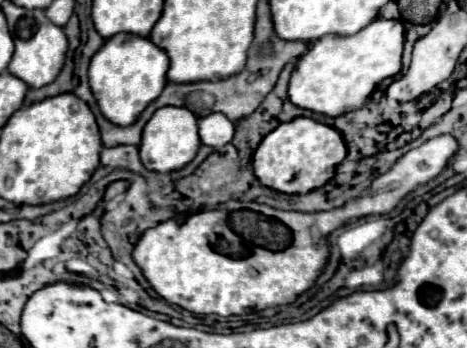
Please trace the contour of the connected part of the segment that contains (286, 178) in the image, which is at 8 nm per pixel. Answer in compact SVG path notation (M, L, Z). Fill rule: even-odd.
M295 118L269 132L253 154L253 168L259 182L285 194L307 194L321 188L335 176L335 168L345 160L347 146L343 134L311 118Z

